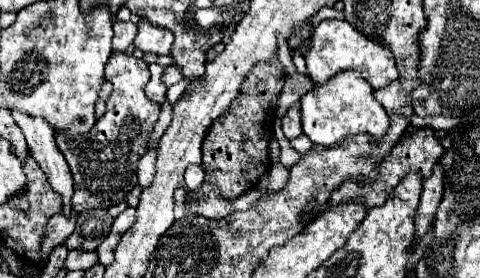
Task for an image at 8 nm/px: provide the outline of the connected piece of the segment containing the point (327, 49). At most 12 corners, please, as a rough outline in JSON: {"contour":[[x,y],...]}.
{"contour":[[326,19],[304,53],[310,79],[344,69],[374,89],[396,79],[390,51]]}

